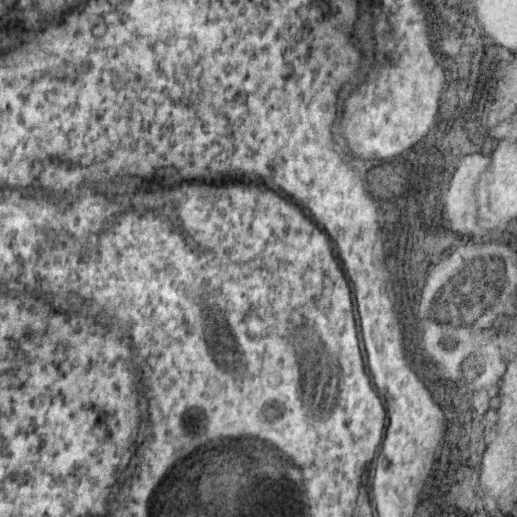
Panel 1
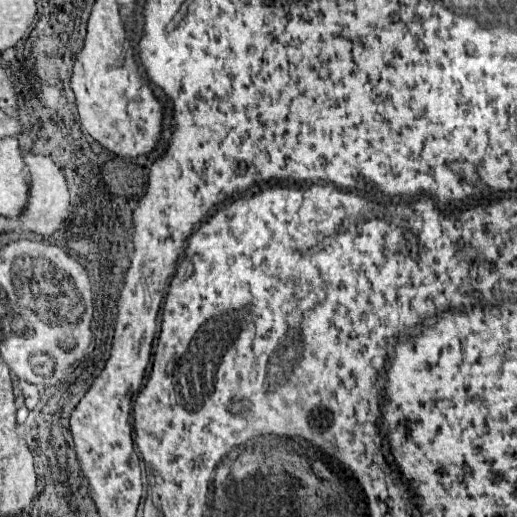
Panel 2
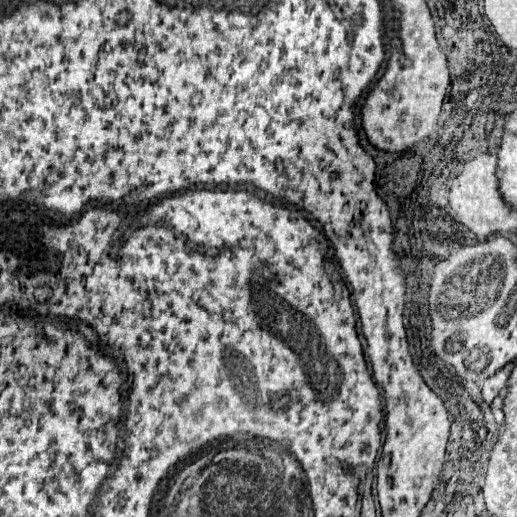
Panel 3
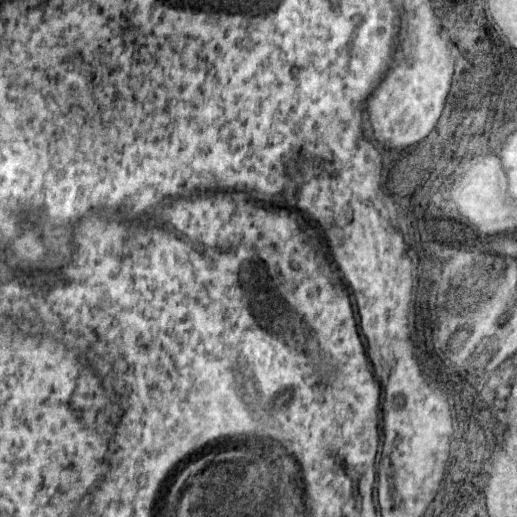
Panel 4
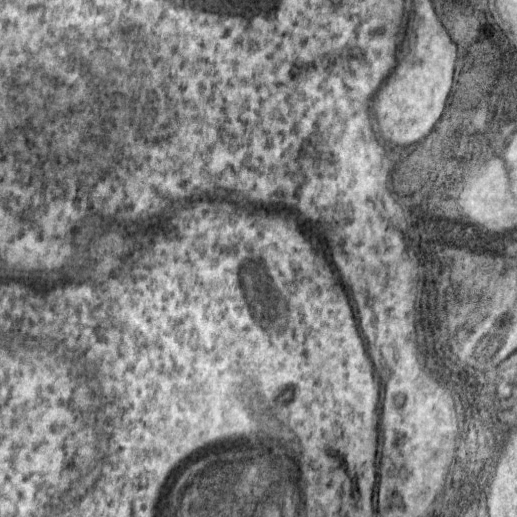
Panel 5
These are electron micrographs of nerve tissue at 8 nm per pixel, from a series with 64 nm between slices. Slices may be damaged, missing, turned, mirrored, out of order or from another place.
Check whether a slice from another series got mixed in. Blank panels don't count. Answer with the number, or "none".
none

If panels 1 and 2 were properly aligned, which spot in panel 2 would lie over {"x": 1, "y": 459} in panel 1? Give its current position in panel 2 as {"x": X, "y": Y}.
{"x": 515, "y": 459}

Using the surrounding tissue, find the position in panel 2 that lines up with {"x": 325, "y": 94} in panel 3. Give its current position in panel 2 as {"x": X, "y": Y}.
{"x": 191, "y": 94}

